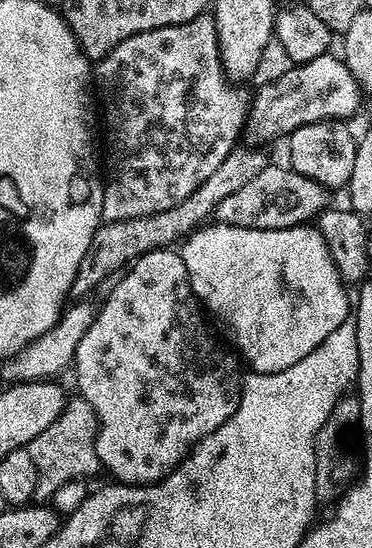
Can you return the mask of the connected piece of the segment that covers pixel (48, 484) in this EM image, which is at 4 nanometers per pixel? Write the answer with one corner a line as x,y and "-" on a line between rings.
81,397
67,398
64,409
44,433
32,437
32,441
25,448
32,453
32,461
36,464
36,491
34,499
50,501
53,494
66,482
74,479
89,480
89,475
100,471
98,454
96,453
96,437
98,436
98,418
88,405
88,401

